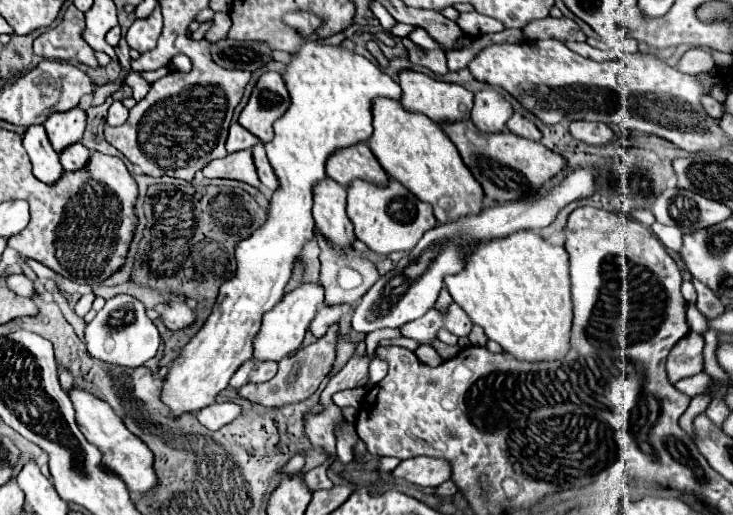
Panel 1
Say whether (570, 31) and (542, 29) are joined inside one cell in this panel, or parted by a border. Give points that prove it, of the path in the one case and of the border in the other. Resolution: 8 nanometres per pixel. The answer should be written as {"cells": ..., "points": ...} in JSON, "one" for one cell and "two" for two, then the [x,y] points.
{"cells":"one","points":[[554,27]]}

